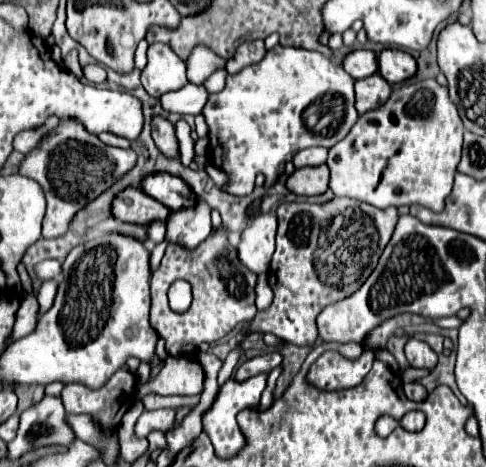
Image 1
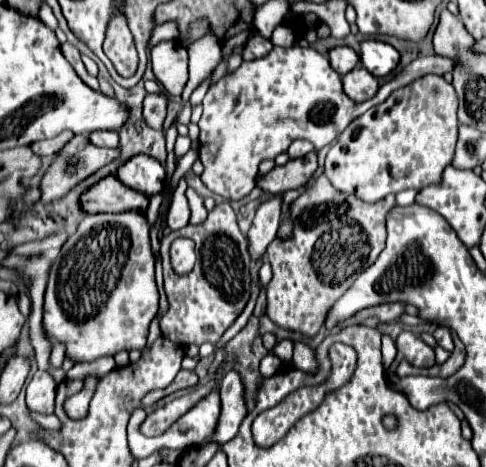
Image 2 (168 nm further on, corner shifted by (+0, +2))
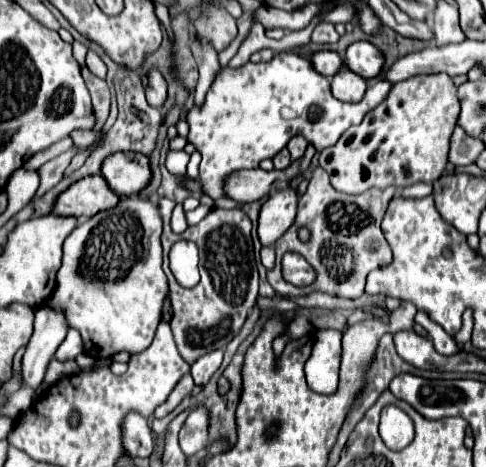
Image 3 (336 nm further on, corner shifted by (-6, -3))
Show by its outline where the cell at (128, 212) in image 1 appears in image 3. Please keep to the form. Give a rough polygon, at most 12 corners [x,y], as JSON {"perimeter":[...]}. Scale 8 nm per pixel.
{"perimeter":[[101,175],[55,199],[55,215],[93,217],[119,203]]}

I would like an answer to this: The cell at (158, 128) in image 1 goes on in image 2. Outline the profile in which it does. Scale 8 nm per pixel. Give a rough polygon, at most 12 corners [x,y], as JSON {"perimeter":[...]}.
{"perimeter":[[147,94],[143,116],[149,126],[163,132],[165,94]]}

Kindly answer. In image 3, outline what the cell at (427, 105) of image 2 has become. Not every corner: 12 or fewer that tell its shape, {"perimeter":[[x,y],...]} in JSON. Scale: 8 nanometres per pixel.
{"perimeter":[[443,73],[387,101],[319,153],[337,191],[435,183],[459,117]]}

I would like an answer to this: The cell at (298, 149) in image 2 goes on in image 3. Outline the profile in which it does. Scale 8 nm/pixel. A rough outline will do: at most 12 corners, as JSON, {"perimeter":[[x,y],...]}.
{"perimeter":[[301,135],[291,137],[287,149],[291,159],[303,157],[307,141]]}

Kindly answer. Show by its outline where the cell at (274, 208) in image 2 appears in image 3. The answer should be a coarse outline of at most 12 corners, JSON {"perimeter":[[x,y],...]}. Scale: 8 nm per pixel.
{"perimeter":[[275,191],[261,207],[261,245],[273,245],[293,225],[299,195]]}

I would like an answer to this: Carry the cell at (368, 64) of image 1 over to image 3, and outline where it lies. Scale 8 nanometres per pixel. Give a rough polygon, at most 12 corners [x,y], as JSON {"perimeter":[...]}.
{"perimeter":[[315,51],[311,65],[319,75],[333,77],[343,59],[333,51]]}

